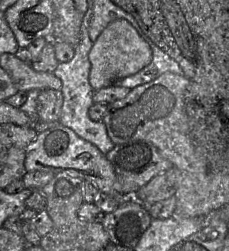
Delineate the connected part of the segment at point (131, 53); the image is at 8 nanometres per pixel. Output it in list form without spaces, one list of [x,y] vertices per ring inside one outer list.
[[[117,19],[111,22],[93,42],[89,53],[91,63],[89,78],[93,90],[110,87],[136,74],[151,62],[152,54],[150,45],[127,20]]]

